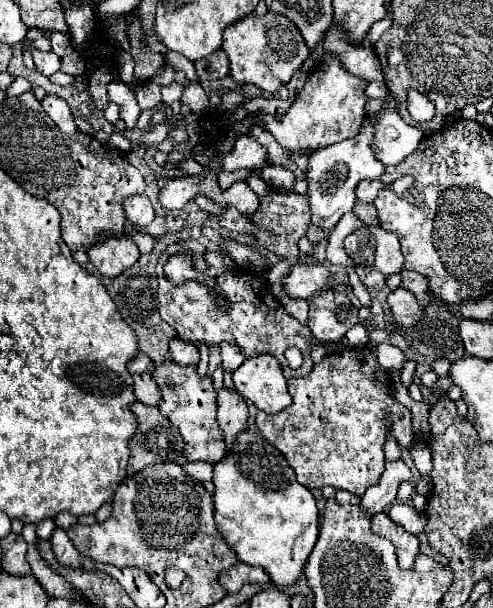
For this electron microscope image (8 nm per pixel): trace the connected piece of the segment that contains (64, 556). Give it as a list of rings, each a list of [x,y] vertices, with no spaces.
[[[56,528],[54,534],[52,534],[52,550],[54,550],[60,564],[82,566],[80,552],[74,548],[74,544],[68,540],[68,536],[66,536],[66,532],[62,528]]]

